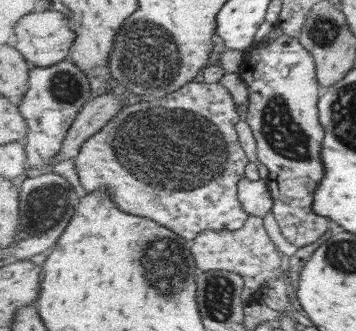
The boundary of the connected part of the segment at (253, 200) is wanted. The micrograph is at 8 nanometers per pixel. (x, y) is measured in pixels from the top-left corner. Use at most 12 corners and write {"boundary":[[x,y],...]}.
{"boundary":[[268,178],[239,181],[238,198],[250,215],[276,206]]}

